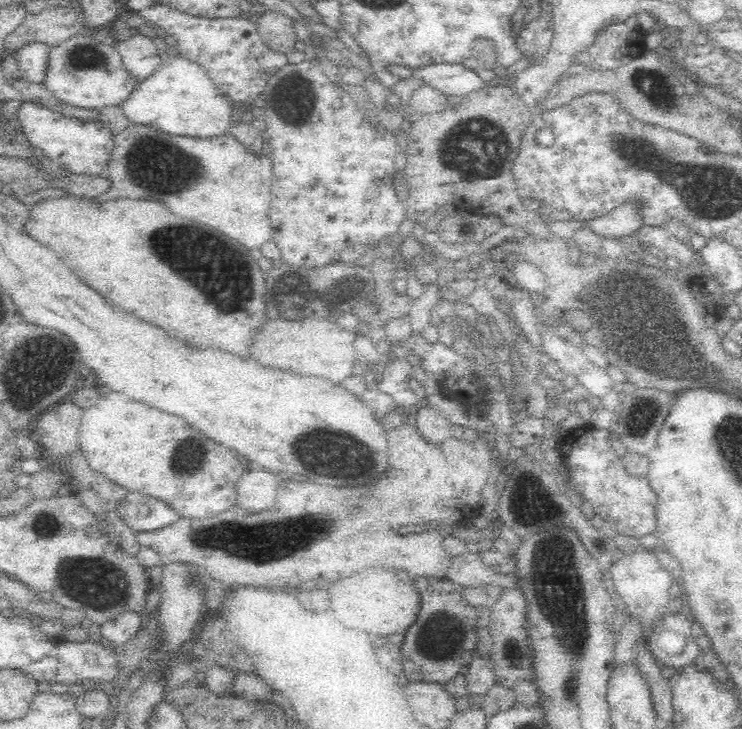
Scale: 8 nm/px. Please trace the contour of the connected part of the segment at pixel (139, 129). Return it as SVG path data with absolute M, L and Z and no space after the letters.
M128 124L128 128L126 130L120 130L117 133L113 133L112 136L112 147L110 150L110 160L108 161L110 164L107 164L106 173L113 180L113 188L105 192L104 194L100 194L98 198L94 198L94 200L98 200L98 202L102 202L102 200L114 200L114 198L120 198L120 196L126 196L126 198L146 198L146 196L154 196L156 200L160 200L160 202L164 202L164 206L171 210L174 214L178 214L178 216L184 216L184 218L190 218L190 220L198 220L198 222L202 222L202 224L206 224L206 226L210 226L210 228L218 228L218 230L222 230L222 234L226 234L226 236L230 236L230 238L234 238L234 240L238 240L238 242L242 242L246 248L254 248L254 246L262 246L268 238L270 238L270 218L268 218L268 214L270 214L270 190L272 190L272 163L268 157L268 153L260 153L260 154L252 154L236 140L236 138L232 138L232 136L228 136L228 134L224 134L224 136L212 136L212 138L190 138L190 136L172 136L172 134L166 134L166 132L158 132L158 130L154 130L154 128L150 128L150 126L140 124Z

